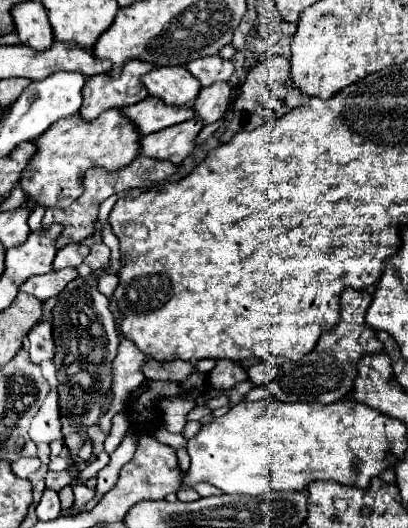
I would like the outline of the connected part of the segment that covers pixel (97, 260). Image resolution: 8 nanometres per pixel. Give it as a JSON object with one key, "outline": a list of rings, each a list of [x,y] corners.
{"outline":[[[96,241],[96,243],[90,247],[90,253],[88,253],[88,257],[84,259],[84,263],[86,263],[90,269],[100,269],[100,267],[106,267],[106,265],[108,265],[108,259],[110,259],[110,249],[104,245],[104,241]]]}

